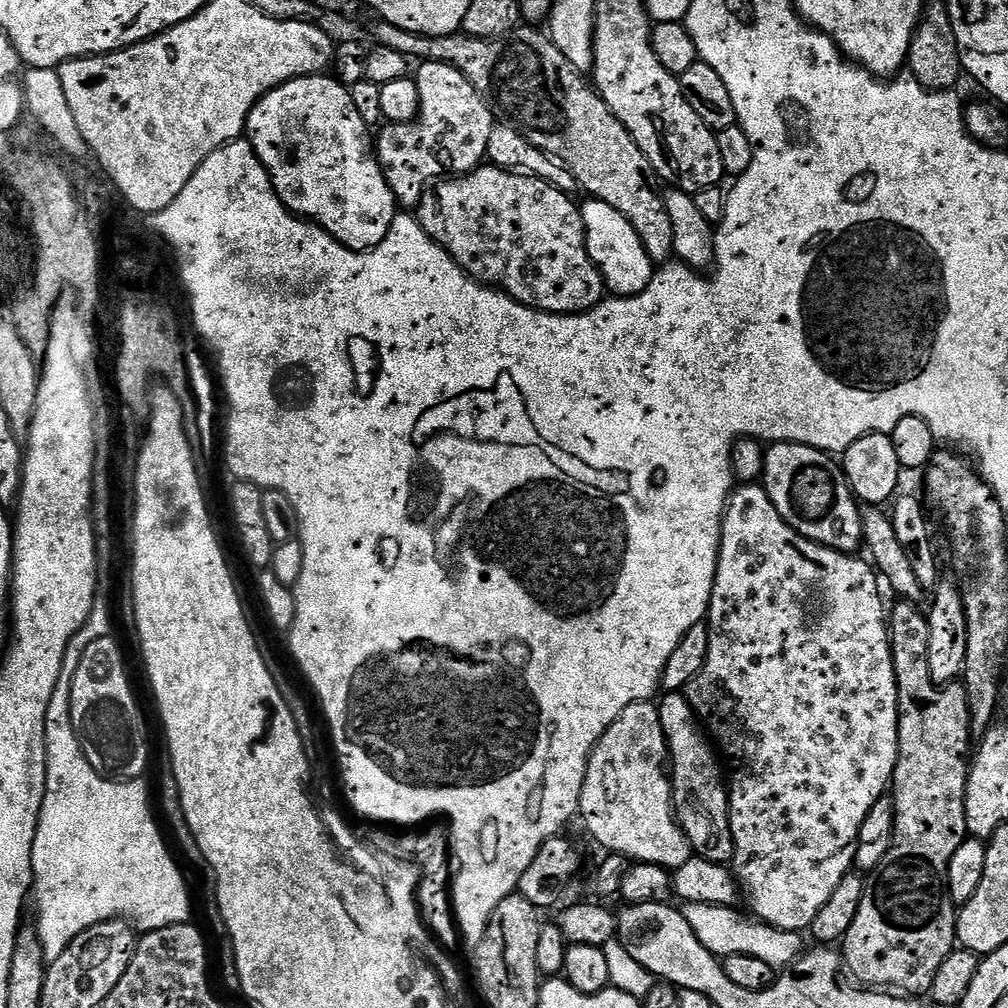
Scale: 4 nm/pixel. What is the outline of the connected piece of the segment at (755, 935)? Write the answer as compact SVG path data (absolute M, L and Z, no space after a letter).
M684 904L682 911L690 922L694 934L702 942L702 946L706 946L706 950L710 950L717 958L730 954L754 954L754 958L762 958L762 962L770 962L772 968L784 970L801 955L802 936L799 932L772 928L747 915L739 916L732 908L719 908L713 904Z

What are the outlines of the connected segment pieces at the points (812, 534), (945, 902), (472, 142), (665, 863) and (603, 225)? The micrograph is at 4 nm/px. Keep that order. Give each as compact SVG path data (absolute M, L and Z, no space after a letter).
M776 442L765 451L764 475L762 487L768 491L770 502L782 514L782 518L798 534L805 536L807 540L813 540L816 544L824 544L839 552L849 554L861 547L864 535L862 534L862 522L860 521L861 505L852 494L852 488L848 485L848 479L844 476L844 469L836 464L831 455L820 452L816 448L808 448L804 444L791 442Z
M896 602L896 605L891 605L890 615L888 616L888 640L892 643L892 661L894 662L894 674L896 675L896 685L898 686L898 710L900 711L900 717L898 718L898 762L896 763L896 769L894 770L894 774L892 775L892 783L890 785L890 799L892 801L893 808L896 809L896 834L894 837L894 843L892 848L886 855L882 858L882 862L878 862L878 866L874 871L867 873L865 882L864 882L864 893L862 894L862 902L858 906L858 914L854 914L854 922L850 922L850 930L844 935L842 941L842 964L845 969L848 968L853 972L854 975L857 976L859 983L861 985L867 986L872 990L891 990L896 994L920 994L916 992L924 992L927 993L929 989L931 989L932 983L934 982L934 974L940 966L942 962L947 959L949 955L954 951L957 947L957 938L956 938L956 918L957 918L957 905L953 904L952 896L948 892L948 881L946 879L948 874L948 867L950 866L950 858L954 854L954 850L958 850L958 846L962 846L964 841L969 839L970 833L968 830L968 823L966 822L966 806L964 805L964 799L966 798L966 790L968 789L968 769L970 767L970 753L974 748L974 740L972 744L972 739L974 739L974 733L972 731L972 719L970 718L970 714L968 713L968 695L966 694L966 690L964 689L963 683L953 682L946 685L938 685L932 681L930 678L930 666L928 665L928 659L926 658L926 650L930 646L930 626L928 625L927 615L923 611L919 612L917 605L912 602Z
M429 60L421 63L419 67L420 69L414 72L420 99L418 122L407 126L381 127L380 137L377 135L374 140L374 155L376 161L380 163L380 173L386 178L397 205L404 210L415 209L420 203L421 196L441 178L463 176L481 167L488 154L490 130L494 127L494 117L488 108L488 103L452 64Z
M646 700L626 706L626 710L618 714L618 718L594 746L580 795L579 819L584 819L589 834L605 848L605 853L622 856L632 862L657 864L669 870L680 868L693 859L693 850L686 834L680 829L680 823L676 821L676 810L672 807L672 781L666 767L668 763L668 740L662 730L659 707Z
M591 198L585 201L579 205L584 223L584 244L604 279L605 289L616 296L636 296L646 290L654 275L654 262L646 254L634 226L630 226L614 206L606 206L606 202Z

